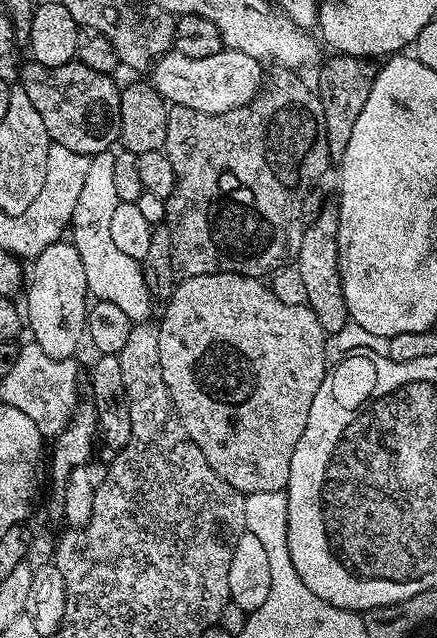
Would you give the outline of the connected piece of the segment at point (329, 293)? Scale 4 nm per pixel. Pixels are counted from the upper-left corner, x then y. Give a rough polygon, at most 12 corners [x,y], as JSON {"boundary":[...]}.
{"boundary":[[338,210],[305,226],[296,258],[327,335],[350,320],[338,266]]}

